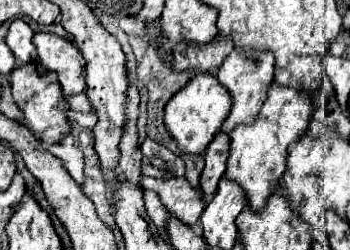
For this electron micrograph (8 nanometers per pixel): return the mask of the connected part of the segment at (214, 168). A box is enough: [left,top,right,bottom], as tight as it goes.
[200,136,230,194]

